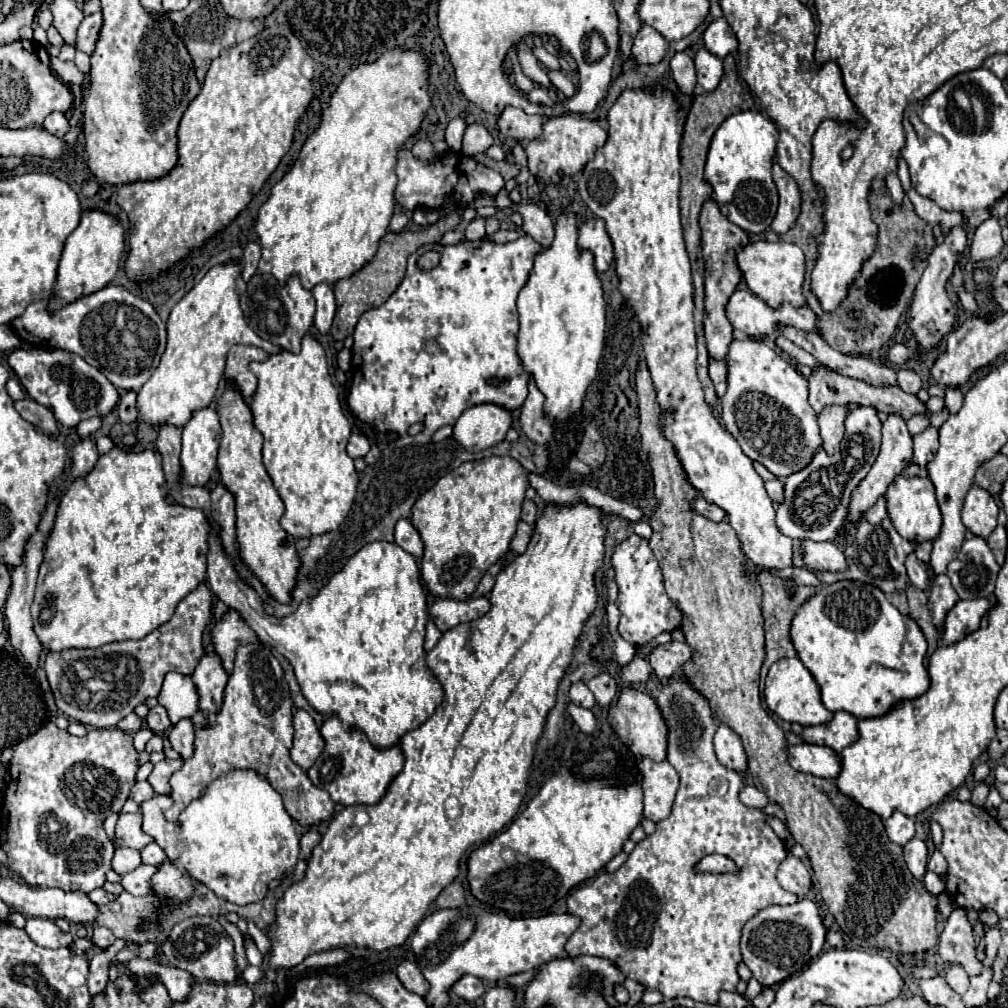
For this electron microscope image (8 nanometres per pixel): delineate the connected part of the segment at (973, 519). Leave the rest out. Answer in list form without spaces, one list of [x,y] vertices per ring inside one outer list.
[[[981,487],[969,489],[963,505],[963,523],[973,535],[987,539],[997,527],[997,513],[999,509],[987,491]]]

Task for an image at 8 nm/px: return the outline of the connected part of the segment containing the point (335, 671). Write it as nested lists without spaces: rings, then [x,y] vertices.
[[[215,533],[211,535],[211,555],[209,555],[209,559],[207,559],[207,579],[209,579],[209,587],[211,587],[211,583],[213,583],[212,592],[215,593],[215,597],[221,599],[229,609],[233,607],[233,609],[243,617],[243,621],[257,633],[259,641],[269,643],[269,645],[275,647],[283,657],[289,659],[289,663],[291,663],[293,669],[295,669],[295,677],[297,677],[297,681],[299,681],[299,685],[301,685],[301,691],[303,691],[303,695],[305,695],[305,699],[307,699],[309,703],[311,703],[319,713],[323,713],[323,715],[339,713],[339,717],[343,719],[343,725],[345,725],[347,729],[351,729],[351,727],[361,729],[361,731],[371,739],[371,743],[373,743],[375,747],[385,749],[385,747],[395,745],[407,731],[413,731],[415,727],[419,727],[419,723],[423,723],[423,719],[429,719],[429,717],[435,713],[435,709],[439,707],[439,703],[443,701],[443,687],[441,687],[441,683],[435,679],[433,671],[431,671],[431,669],[427,667],[427,663],[425,663],[425,649],[423,649],[423,643],[425,643],[425,625],[427,625],[427,591],[425,591],[425,587],[423,587],[423,583],[421,583],[421,573],[419,573],[419,567],[417,567],[413,555],[407,553],[405,549],[401,549],[397,543],[389,543],[389,541],[373,541],[373,543],[367,543],[365,547],[361,547],[361,549],[329,579],[329,583],[327,583],[325,587],[321,587],[321,591],[319,591],[315,597],[311,597],[309,601],[303,601],[303,603],[297,607],[295,613],[291,613],[291,615],[287,615],[287,617],[281,617],[281,619],[265,613],[261,597],[259,597],[259,595],[239,577],[239,573],[233,569],[233,565],[229,563],[229,559],[223,555],[221,543],[219,543],[219,539],[217,539]]]

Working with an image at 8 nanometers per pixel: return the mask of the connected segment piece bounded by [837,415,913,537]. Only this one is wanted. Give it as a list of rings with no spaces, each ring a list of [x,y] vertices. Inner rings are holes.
[[[889,415],[889,419],[883,423],[883,443],[881,443],[881,451],[879,451],[879,455],[877,455],[873,467],[871,467],[869,473],[865,475],[865,479],[861,479],[861,483],[853,489],[851,501],[849,501],[849,505],[847,505],[847,517],[843,519],[843,527],[839,529],[837,537],[843,537],[843,535],[851,529],[851,525],[855,525],[855,523],[865,515],[865,511],[867,511],[881,495],[885,495],[889,483],[903,471],[905,463],[907,463],[911,457],[913,457],[913,445],[911,445],[911,435],[909,435],[909,431],[907,431],[907,427],[905,427],[905,421],[899,419],[899,415]]]

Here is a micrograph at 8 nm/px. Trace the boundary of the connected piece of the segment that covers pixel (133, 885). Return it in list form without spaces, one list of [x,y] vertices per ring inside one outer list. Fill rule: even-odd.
[[[139,865],[135,871],[123,875],[121,885],[125,887],[125,891],[129,891],[131,895],[143,897],[143,895],[151,895],[151,877],[157,873],[159,867],[155,865]]]

